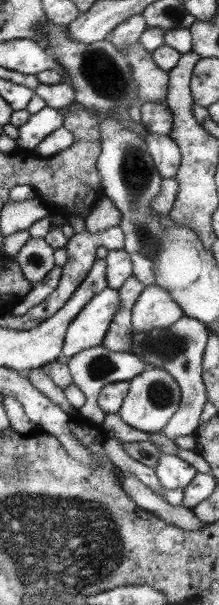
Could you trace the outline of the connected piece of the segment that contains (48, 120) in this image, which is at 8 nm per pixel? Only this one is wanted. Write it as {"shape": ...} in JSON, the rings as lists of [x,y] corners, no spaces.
{"shape":[[[47,106],[33,115],[29,114],[27,121],[17,127],[17,149],[31,152],[45,136],[61,127],[62,123],[62,111]]]}

